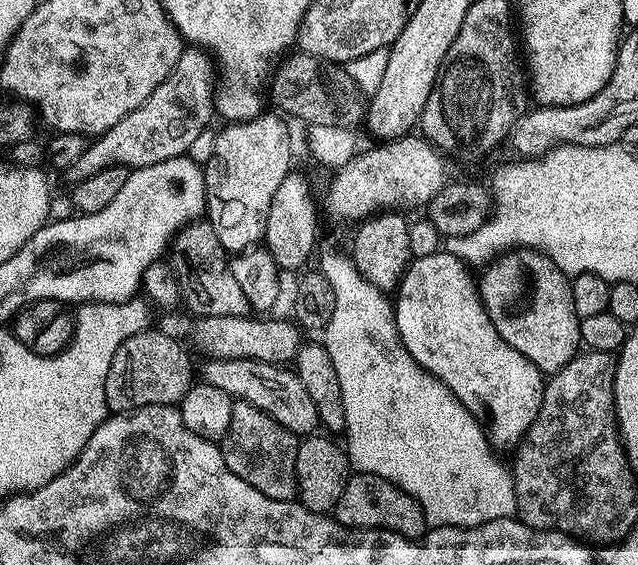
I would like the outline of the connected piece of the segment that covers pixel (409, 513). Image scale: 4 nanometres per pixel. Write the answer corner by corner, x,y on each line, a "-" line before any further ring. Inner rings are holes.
352,474
337,501
333,517
343,527
377,527
380,531
395,531
406,539
422,540
429,528
421,505
397,485
376,475

